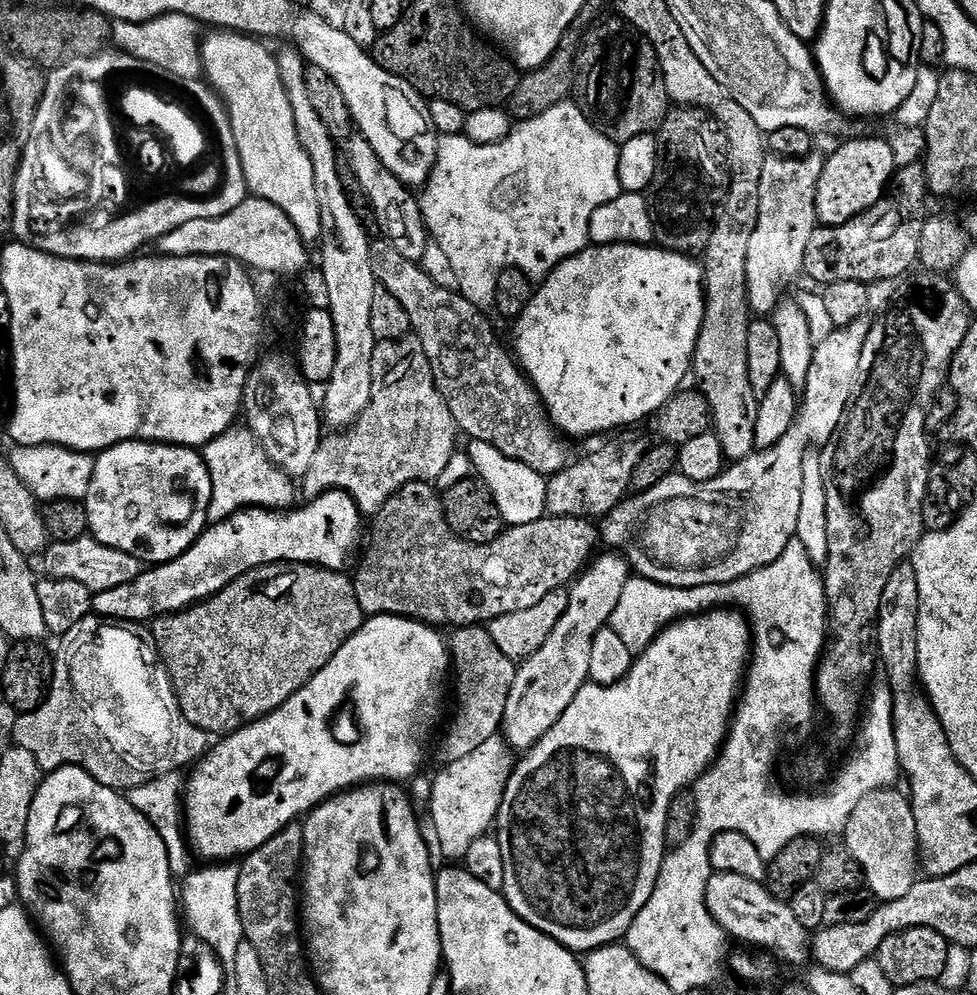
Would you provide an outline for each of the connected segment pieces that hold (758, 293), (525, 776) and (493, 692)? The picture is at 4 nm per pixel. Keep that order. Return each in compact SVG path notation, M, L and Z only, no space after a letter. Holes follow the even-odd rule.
M775 154L765 155L758 198L758 226L750 237L750 250L746 250L746 274L748 275L748 306L756 314L772 314L782 300L780 291L804 270L806 244L810 234L818 227L816 218L816 183L820 181L821 157L785 158Z
M709 610L699 618L700 620L692 620L693 618L680 618L675 622L667 625L663 630L657 632L656 639L648 645L647 648L643 649L633 659L631 663L631 668L624 676L624 679L617 682L617 684L612 684L608 687L604 687L600 684L589 682L580 689L580 693L574 698L574 702L570 702L570 706L565 710L560 718L558 718L554 727L550 729L549 732L545 733L541 737L540 741L536 743L533 748L527 749L524 761L517 766L512 772L512 777L507 777L506 783L504 785L504 790L500 798L500 811L496 813L496 823L494 825L494 835L496 841L500 843L500 849L502 850L502 862L504 863L504 886L502 889L503 895L506 897L508 904L512 908L512 911L516 915L521 916L531 928L536 928L539 932L545 932L548 937L552 940L557 940L557 942L576 954L587 954L594 948L603 948L605 946L611 945L611 941L608 936L612 936L612 932L616 932L616 928L620 928L620 924L624 924L624 920L616 920L616 908L620 908L620 904L624 904L624 896L628 896L628 888L632 888L632 872L636 872L636 848L644 848L644 836L660 836L660 828L666 830L666 822L668 821L668 811L672 805L673 800L677 796L681 795L682 790L687 789L690 785L693 785L695 780L699 776L703 775L705 771L710 767L710 765L716 760L717 756L721 753L722 745L725 743L726 737L729 735L729 725L730 721L734 715L734 709L738 704L738 693L742 688L742 673L748 668L750 663L750 627L749 621L745 619L739 611L736 612L720 612L724 610ZM532 792L596 792L596 800L600 800L600 808L602 810L602 824L592 824L592 826L584 826L584 846L570 846L570 816L556 816L556 806L548 806L548 804L532 804Z
M460 626L453 632L456 633L452 640L450 636L450 664L454 676L456 672L456 717L449 722L448 733L441 738L440 749L436 752L441 765L452 764L481 751L489 743L487 740L501 731L517 670L514 661L498 650L487 627Z

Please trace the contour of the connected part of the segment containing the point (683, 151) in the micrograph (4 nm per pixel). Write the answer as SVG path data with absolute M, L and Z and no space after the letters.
M676 106L658 125L655 133L656 169L650 185L650 207L652 215L666 231L672 232L676 239L675 247L685 254L703 253L710 242L710 234L718 209L726 199L726 185L730 179L726 171L726 136L715 116L703 108Z

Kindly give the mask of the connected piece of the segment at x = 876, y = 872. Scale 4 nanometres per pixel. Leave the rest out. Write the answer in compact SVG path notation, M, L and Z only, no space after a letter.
M895 787L879 788L877 792L866 794L866 798L854 806L854 814L850 814L842 833L843 847L860 868L867 891L880 902L904 898L918 879L918 845L912 801L903 791L896 791Z

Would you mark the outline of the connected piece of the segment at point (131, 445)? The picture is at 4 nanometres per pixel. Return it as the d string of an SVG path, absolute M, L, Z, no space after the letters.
M126 440L99 453L95 457L89 490L82 499L91 539L114 550L122 550L137 560L143 560L148 566L168 564L180 557L182 546L187 545L194 536L188 523L195 518L196 511L207 513L211 502L212 479L204 457L197 449L143 440Z

